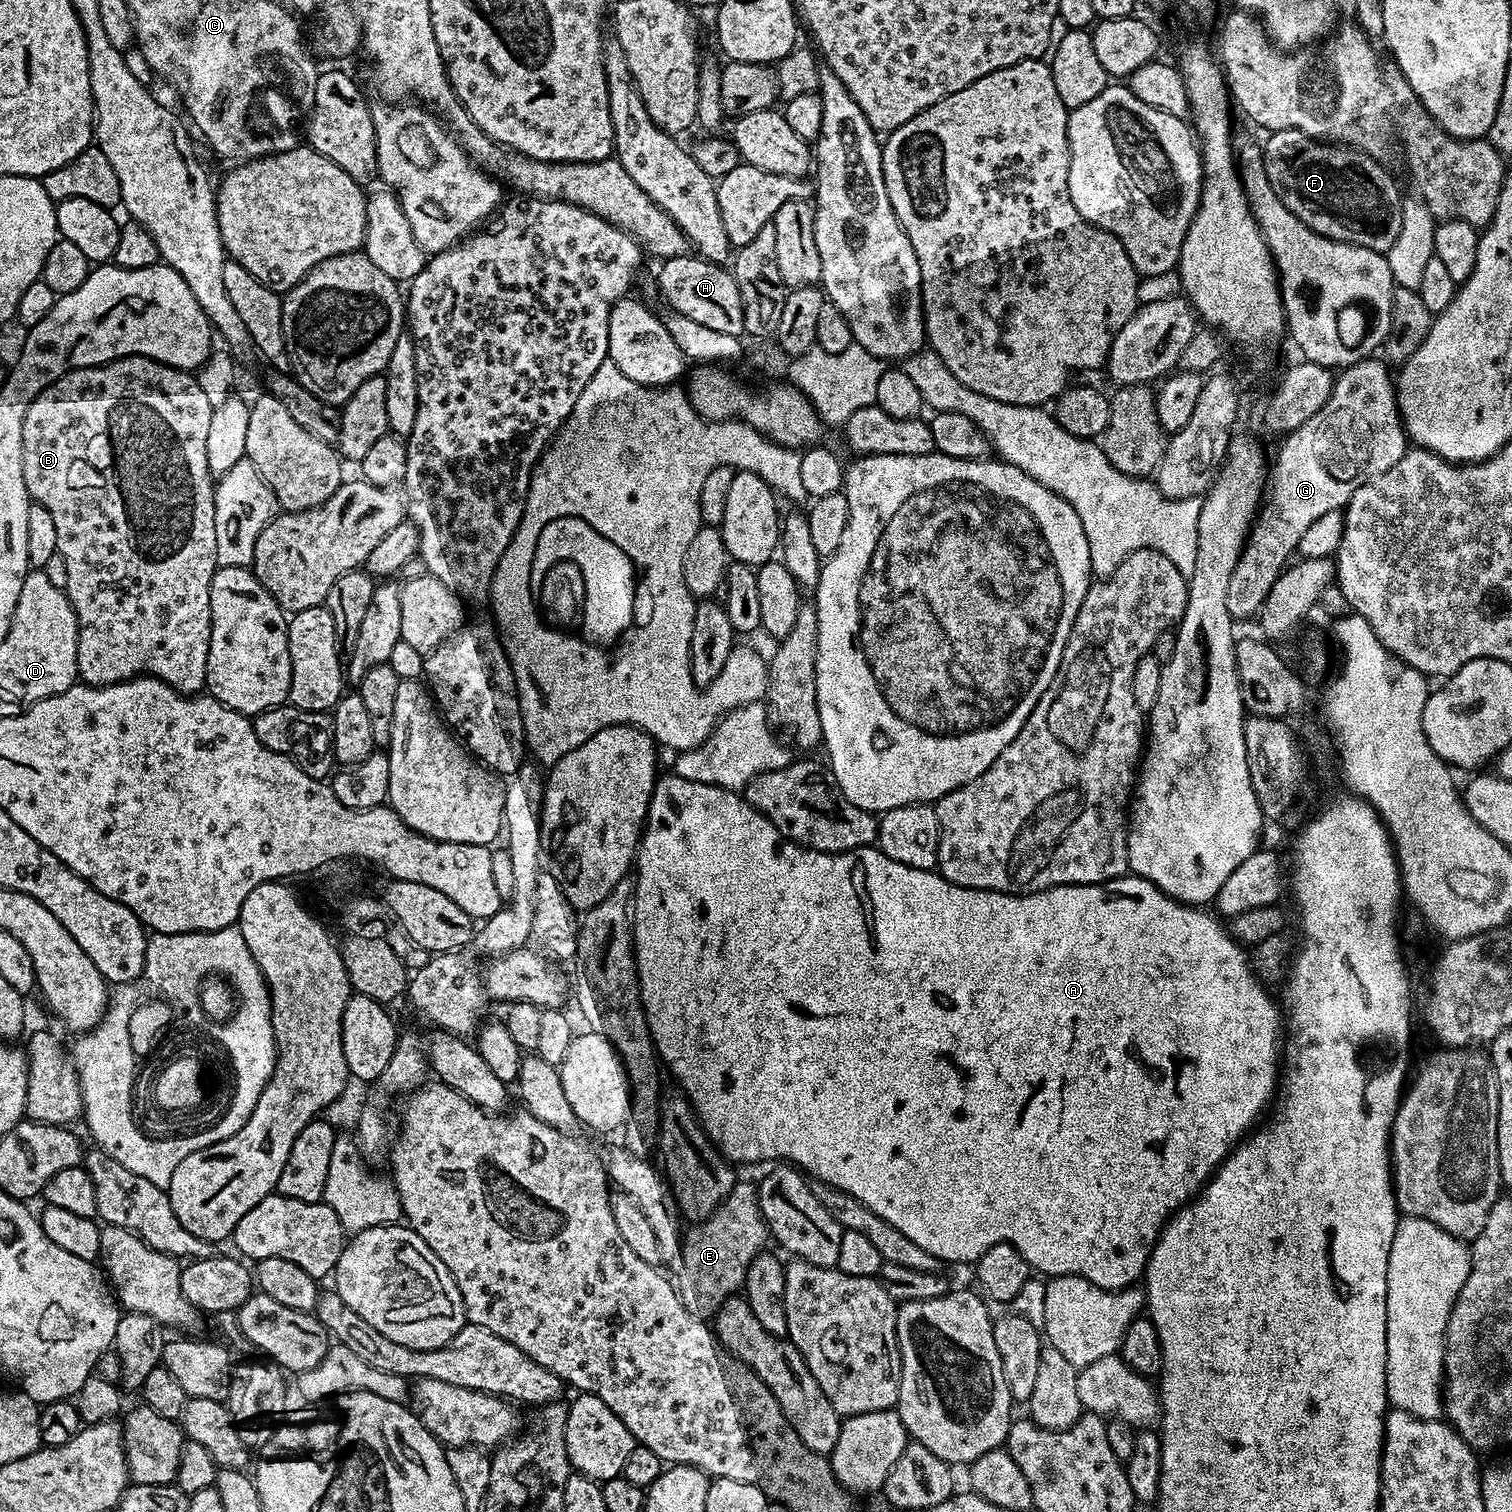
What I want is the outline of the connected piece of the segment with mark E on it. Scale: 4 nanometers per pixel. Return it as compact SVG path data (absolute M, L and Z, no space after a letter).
M738 1182L716 1207L710 1218L693 1223L683 1233L678 1265L680 1300L690 1314L701 1318L715 1317L716 1311L744 1287L746 1270L759 1252L765 1251L770 1237L758 1206L757 1185Z

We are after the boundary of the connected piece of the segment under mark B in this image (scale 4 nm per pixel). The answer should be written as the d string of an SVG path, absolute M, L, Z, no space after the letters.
M124 356L120 360L112 360L108 364L99 364L93 368L76 368L72 372L67 372L62 378L58 378L26 410L26 418L22 422L22 478L26 482L26 490L29 497L35 503L46 506L50 514L54 517L54 526L58 529L58 560L64 563L64 580L62 587L68 594L68 600L72 604L72 609L76 615L76 621L80 629L78 630L78 676L86 684L121 684L124 680L130 680L134 676L141 674L153 676L156 680L166 682L174 690L185 694L200 694L205 691L206 685L206 662L208 661L208 651L210 650L210 630L212 629L212 619L210 618L210 582L214 578L216 569L216 551L218 550L218 538L216 537L216 527L214 526L214 498L216 490L214 487L214 477L210 474L210 468L206 466L206 434L210 434L210 418L212 417L213 406L206 398L205 391L199 386L197 377L191 371L183 368L175 368L169 364L163 364L157 360L151 360L145 356Z

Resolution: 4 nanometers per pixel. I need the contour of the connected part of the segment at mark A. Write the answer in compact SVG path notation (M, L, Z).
M669 774L661 775L652 791L648 819L644 822L644 830L636 849L634 879L636 895L632 906L632 942L636 954L636 970L640 974L640 997L644 1003L652 1041L656 1044L656 1054L660 1057L661 1065L667 1071L669 1068L673 1078L680 1083L679 1091L692 1103L704 1132L719 1148L725 1160L736 1166L760 1164L763 1160L787 1162L812 1180L820 1180L823 1184L858 1198L862 1206L878 1214L878 1218L890 1222L890 1226L902 1230L910 1242L922 1246L922 1250L934 1254L934 1258L942 1262L948 1263L949 1260L952 1264L971 1265L982 1254L986 1254L990 1246L1012 1244L1020 1251L1022 1258L1026 1258L1029 1269L1036 1271L1037 1268L1036 1272L1045 1277L1081 1276L1094 1282L1094 1286L1102 1286L1111 1292L1133 1287L1143 1277L1144 1267L1148 1264L1165 1224L1176 1215L1178 1209L1199 1196L1212 1173L1227 1158L1229 1151L1253 1131L1254 1125L1265 1115L1276 1095L1278 1077L1282 1072L1282 1012L1277 1001L1275 1004L1268 997L1269 989L1257 980L1249 953L1232 937L1225 925L1223 928L1219 924L1221 921L1211 911L1208 913L1203 907L1182 904L1141 876L1125 874L1117 880L1107 880L1105 884L1067 884L1027 894L963 888L941 876L939 871L894 862L894 858L876 846L855 848L849 852L819 852L811 846L795 844L777 830L770 818L750 806L750 802L739 791L690 782L681 776Z

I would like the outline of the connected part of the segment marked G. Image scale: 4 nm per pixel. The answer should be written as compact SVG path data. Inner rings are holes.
M1376 359L1360 360L1357 364L1343 369L1333 379L1332 393L1326 406L1322 406L1322 410L1318 410L1314 418L1302 422L1298 430L1287 433L1279 441L1281 444L1276 452L1276 462L1270 466L1266 495L1226 586L1226 610L1233 621L1248 620L1251 616L1253 619L1260 612L1274 582L1288 568L1293 559L1291 556L1297 555L1300 539L1318 518L1324 517L1330 511L1347 508L1358 486L1370 482L1370 478L1378 478L1378 474L1386 474L1386 470L1390 470L1390 466L1394 466L1394 462L1401 460L1404 453L1409 451L1410 441L1396 405L1393 373L1388 373L1389 365L1383 359Z

